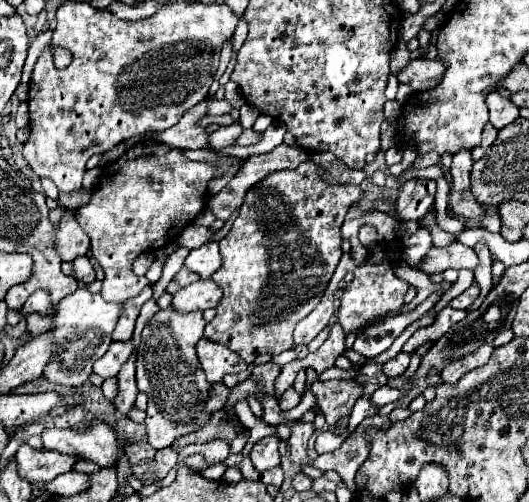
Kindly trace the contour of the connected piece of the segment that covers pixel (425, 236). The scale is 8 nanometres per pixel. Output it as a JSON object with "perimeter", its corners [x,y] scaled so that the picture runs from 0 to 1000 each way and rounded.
{"perimeter":[[[794,452],[779,472],[771,472],[764,480],[764,500],[767,500],[767,524],[771,528],[786,528],[794,524],[794,516],[813,500],[817,492],[817,476],[813,476],[813,460],[805,452]]]}

